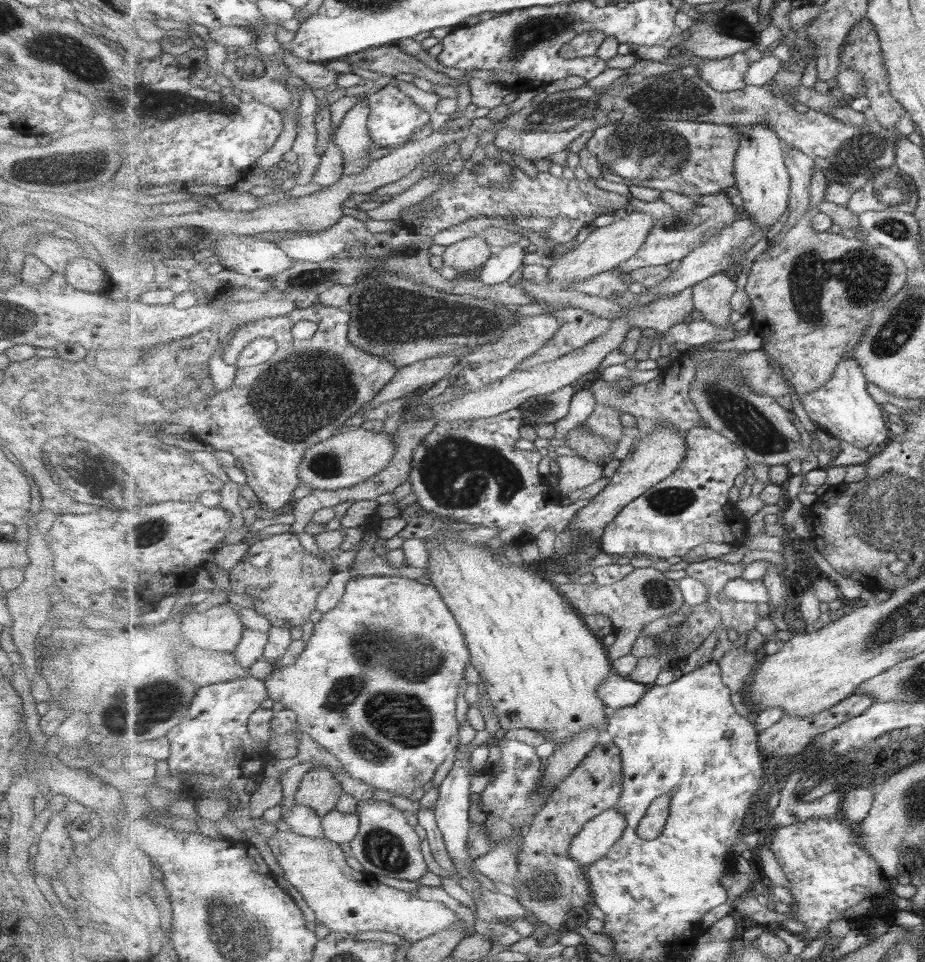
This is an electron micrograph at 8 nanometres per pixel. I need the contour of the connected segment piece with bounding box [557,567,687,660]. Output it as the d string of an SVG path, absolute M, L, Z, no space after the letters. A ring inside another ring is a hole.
M639 568L619 583L607 586L599 584L569 584L559 585L558 591L567 595L571 604L575 605L582 616L589 614L603 614L611 618L614 624L616 641L608 649L611 660L631 655L636 641L642 636L645 626L655 622L663 616L677 612L687 604L677 580L671 580L667 574L657 568Z

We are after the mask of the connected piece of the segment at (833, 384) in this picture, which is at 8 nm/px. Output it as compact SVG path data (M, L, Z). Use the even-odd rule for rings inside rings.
M853 354L843 357L838 370L831 382L805 396L801 403L808 416L820 430L826 431L832 437L854 444L857 448L867 448L871 444L880 447L891 440L891 433L886 420L886 412L882 404L877 404L873 396L867 392L866 373L863 372L861 363Z

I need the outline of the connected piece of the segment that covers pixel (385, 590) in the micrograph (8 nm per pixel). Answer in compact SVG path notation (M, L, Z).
M361 576L351 578L343 584L345 594L341 602L329 612L324 613L319 622L314 625L314 633L306 644L305 651L299 655L293 664L273 670L273 676L265 680L269 691L269 698L280 702L285 709L298 713L299 727L302 733L307 733L332 752L341 762L353 779L359 779L372 788L394 792L395 800L405 801L413 791L431 781L437 768L447 760L447 756L458 750L459 720L457 720L457 698L459 688L466 678L467 666L471 665L471 655L466 634L463 633L459 621L451 612L450 606L443 600L439 588L421 584L407 577L399 576Z

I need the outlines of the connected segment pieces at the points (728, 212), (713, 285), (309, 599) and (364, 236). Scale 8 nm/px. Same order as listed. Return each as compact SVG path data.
M719 191L712 195L696 195L697 207L693 211L680 213L680 219L677 217L664 217L659 220L657 226L651 229L651 234L647 236L645 244L639 252L626 263L619 265L617 269L621 272L627 272L646 266L661 266L673 262L673 260L683 260L689 256L695 248L699 248L705 240L715 236L719 230L733 224L735 220L742 218L739 216L741 209L733 206L729 197L725 196L725 191Z
M723 272L703 280L694 286L695 309L703 314L703 319L719 327L731 327L729 315L733 312L731 298L737 292L735 276Z
M291 530L252 544L245 558L229 571L231 592L253 596L253 608L269 619L274 627L281 628L300 627L309 621L311 614L317 610L317 597L325 592L335 574L335 566L328 554L321 557L311 555L300 542L299 536Z
M345 215L334 227L318 233L296 233L285 235L281 241L278 242L279 248L283 248L291 258L295 261L307 262L323 262L343 254L345 249L351 246L353 241L369 240L372 241L373 233L367 230L365 222L353 218L353 216Z

